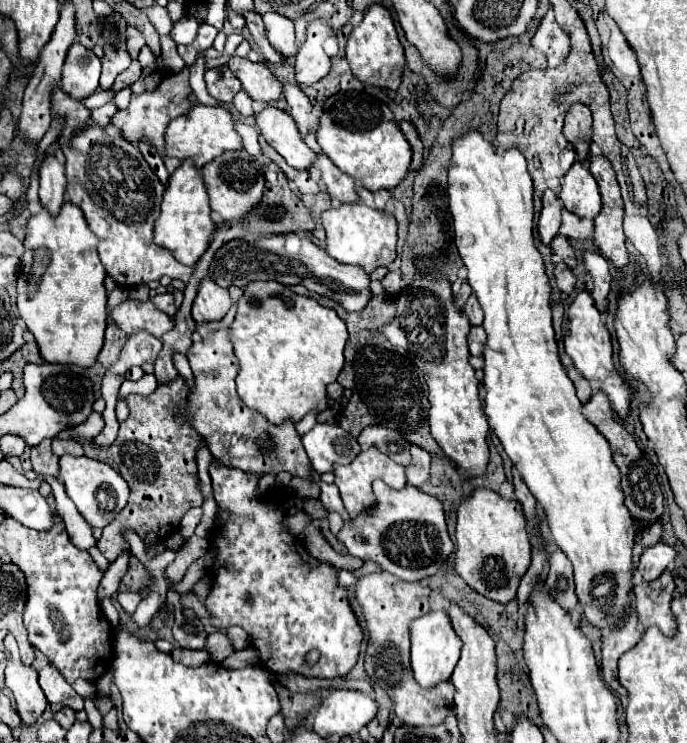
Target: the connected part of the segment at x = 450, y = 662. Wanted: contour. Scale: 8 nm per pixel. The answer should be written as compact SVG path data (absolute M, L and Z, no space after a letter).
M438 610L438 612L428 612L416 618L410 624L410 638L412 638L412 672L414 672L416 682L422 688L434 688L440 682L450 680L454 666L460 658L462 642L456 636L446 612Z

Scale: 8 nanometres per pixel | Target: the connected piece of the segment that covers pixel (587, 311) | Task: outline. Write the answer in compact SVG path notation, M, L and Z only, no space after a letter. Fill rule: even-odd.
M586 290L578 292L578 296L574 298L574 302L568 308L568 316L566 316L566 336L564 336L564 348L568 352L568 356L572 358L574 366L580 370L580 374L590 382L592 388L600 388L606 392L612 410L620 416L626 418L628 416L628 396L630 390L626 386L626 382L622 380L622 376L618 374L618 370L614 368L612 362L612 340L610 340L610 332L602 322L600 312L594 306L594 300L590 298L590 294Z

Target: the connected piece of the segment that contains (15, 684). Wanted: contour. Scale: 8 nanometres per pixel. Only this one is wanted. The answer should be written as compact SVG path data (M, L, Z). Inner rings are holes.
M6 634L4 646L10 652L6 666L6 686L14 694L18 714L24 724L34 724L36 718L44 712L48 700L38 684L38 672L34 666L22 664L18 656L18 646L14 634Z

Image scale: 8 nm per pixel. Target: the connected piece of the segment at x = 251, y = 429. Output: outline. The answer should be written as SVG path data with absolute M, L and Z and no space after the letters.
M220 330L214 332L210 336L206 336L202 342L192 344L190 352L188 352L188 362L190 368L194 372L196 378L196 386L192 396L188 398L188 408L184 412L184 420L192 422L192 426L206 438L208 448L212 452L212 456L222 462L228 468L240 468L244 472L252 472L252 474L280 474L280 472L288 472L292 476L298 476L302 480L314 480L312 476L312 466L310 460L302 448L300 442L300 434L296 432L296 424L292 420L284 420L282 424L272 424L268 422L262 414L258 414L256 410L250 410L236 394L236 384L234 378L238 374L238 360L234 356L230 338L228 338L228 330Z

